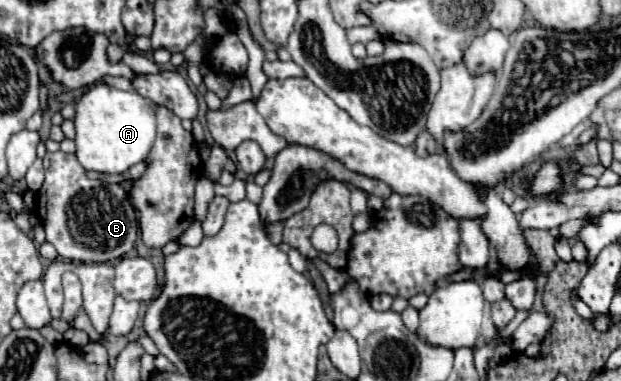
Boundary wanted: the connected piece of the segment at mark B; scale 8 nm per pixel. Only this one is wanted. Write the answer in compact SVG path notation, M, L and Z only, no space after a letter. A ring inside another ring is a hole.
M61 150L47 152L47 156L43 158L43 166L45 166L45 182L37 192L35 212L45 228L47 242L55 246L61 258L79 260L79 262L109 262L125 256L135 246L137 230L139 230L137 214L129 202L127 190L121 184L107 184L103 180L87 178L85 168L77 162L77 156L65 154Z

